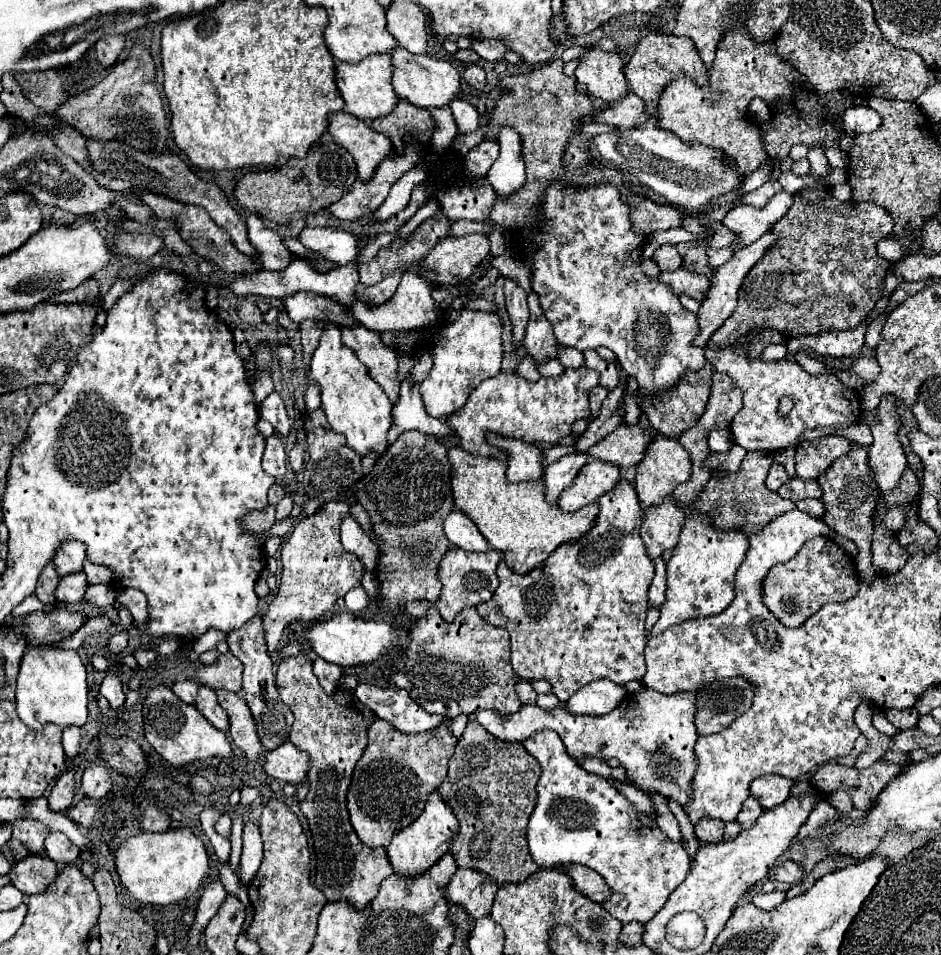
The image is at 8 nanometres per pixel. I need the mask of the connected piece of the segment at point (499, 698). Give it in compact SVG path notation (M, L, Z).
M464 608L454 622L442 620L438 610L428 610L424 618L420 618L410 628L410 646L404 652L390 652L380 660L380 670L384 676L388 676L396 686L410 692L412 700L422 706L430 714L440 716L460 716L460 714L474 714L480 708L492 708L500 714L510 714L520 710L520 700L514 692L514 680L516 674L510 666L510 636L504 628L490 626L486 620L482 620L476 612L476 608Z

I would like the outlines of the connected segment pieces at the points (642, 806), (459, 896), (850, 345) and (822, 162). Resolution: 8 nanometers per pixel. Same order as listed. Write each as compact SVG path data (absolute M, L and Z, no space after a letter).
M610 778L608 782L610 782L614 788L618 788L618 790L638 808L638 812L644 812L646 816L652 816L654 820L658 818L658 812L656 812L654 804L652 804L652 798L646 796L646 792L640 792L636 786L626 784L626 782L618 782L618 780L614 780L614 778Z
M458 868L454 878L448 882L444 896L448 902L460 902L472 918L484 918L490 916L496 890L498 886L494 880L488 880L482 872Z
M866 318L862 324L848 332L824 332L824 336L798 336L786 342L788 354L796 354L800 350L810 350L818 356L856 356L864 346L864 334L870 320Z
M810 148L806 158L808 158L808 162L810 162L810 176L826 178L826 176L832 172L832 168L830 168L830 164L828 164L828 158L826 158L826 154L824 154L822 150Z

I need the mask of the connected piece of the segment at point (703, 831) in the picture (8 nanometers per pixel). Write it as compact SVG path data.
M704 816L704 820L700 820L700 824L694 826L694 832L696 832L698 840L702 840L702 842L720 842L722 832L724 832L724 822L708 820L708 816Z

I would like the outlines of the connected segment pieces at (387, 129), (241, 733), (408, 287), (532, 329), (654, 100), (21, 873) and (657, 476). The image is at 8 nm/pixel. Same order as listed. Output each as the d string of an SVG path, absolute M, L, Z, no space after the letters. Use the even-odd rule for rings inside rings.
M398 100L394 112L388 116L382 116L380 120L372 122L372 128L376 132L386 134L392 140L392 146L400 152L402 150L402 138L408 134L414 134L422 142L430 142L434 120L430 112L424 112L416 108L414 104L408 104L408 100Z
M216 692L220 704L228 712L230 718L230 738L232 742L246 754L248 760L252 762L262 762L264 746L260 744L260 736L256 732L256 722L252 718L250 708L246 706L244 698L240 694L232 692Z
M404 272L400 288L396 290L396 294L392 296L392 300L388 300L386 304L380 304L376 308L366 308L360 302L354 302L352 310L356 320L360 320L366 328L370 330L400 330L400 328L436 328L442 324L442 312L438 310L438 306L434 304L432 296L430 296L432 288L426 284L426 280L422 280L416 272Z
M536 292L528 294L528 308L530 308L530 320L528 320L528 328L524 334L526 352L536 362L554 358L558 342L554 338L552 324L548 324L548 318L544 316L544 312L540 308L540 298L536 296Z
M652 30L646 38L642 38L636 46L634 56L624 66L624 76L626 76L632 92L644 100L648 116L656 114L660 92L680 72L686 76L692 76L696 80L696 84L700 84L700 86L708 84L708 68L700 60L700 54L696 52L696 46L692 44L692 40L688 40L684 36L666 36L662 30Z
M28 854L24 856L24 860L16 862L10 868L8 878L24 894L38 894L50 882L56 880L56 874L58 874L58 866L54 860L38 854Z
M658 434L648 444L644 458L636 466L634 488L636 488L636 494L642 502L642 506L652 506L652 504L658 504L660 500L664 500L664 496L672 494L676 486L688 482L690 476L692 476L692 458L690 458L688 450L678 440Z

